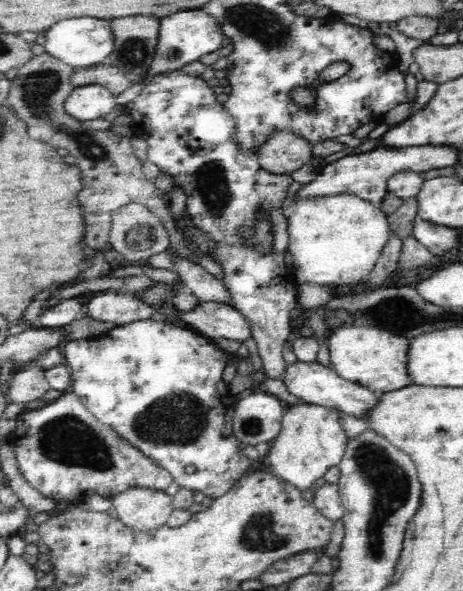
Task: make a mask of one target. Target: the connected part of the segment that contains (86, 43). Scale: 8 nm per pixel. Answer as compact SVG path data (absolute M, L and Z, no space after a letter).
M96 17L65 18L46 31L41 40L46 53L74 69L101 65L114 52L115 38L110 20Z

